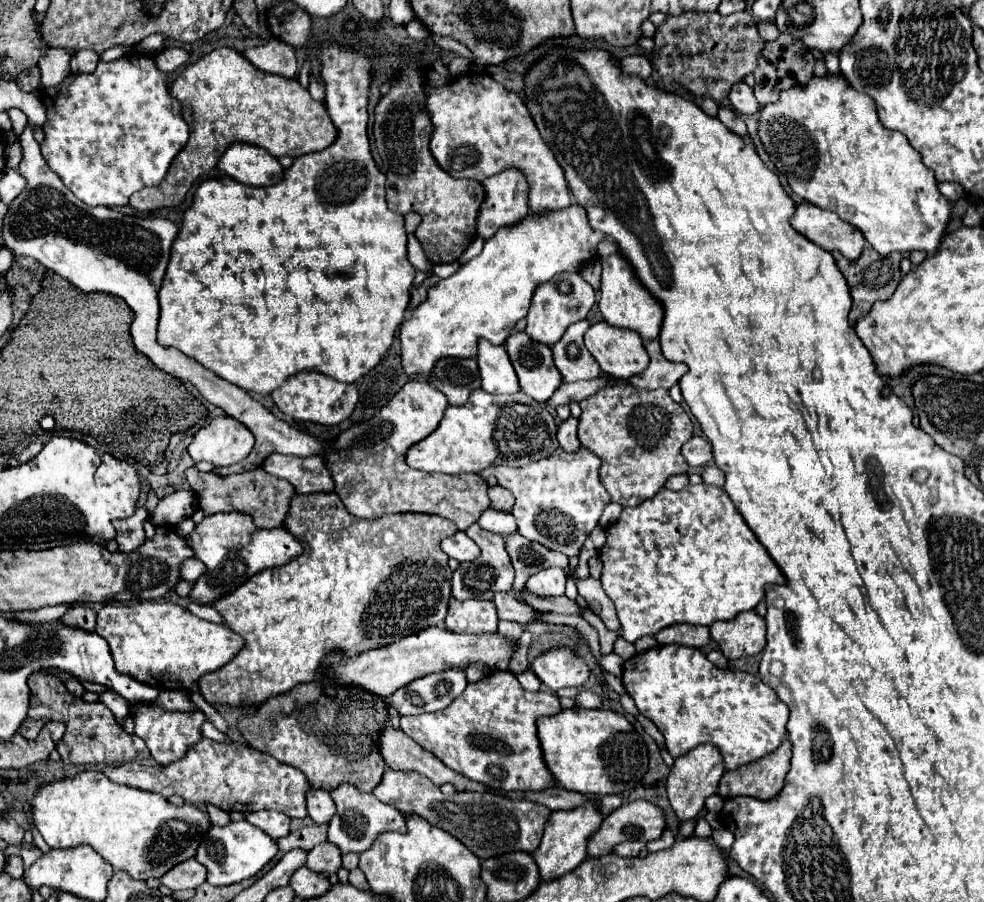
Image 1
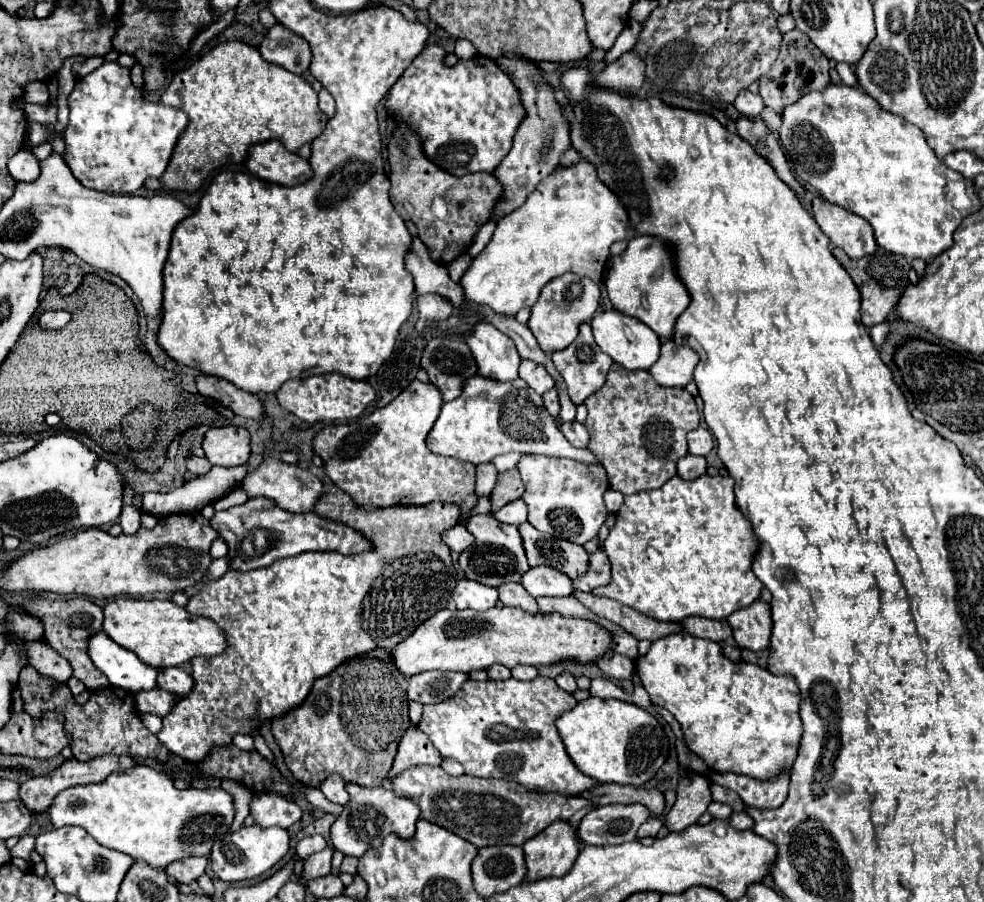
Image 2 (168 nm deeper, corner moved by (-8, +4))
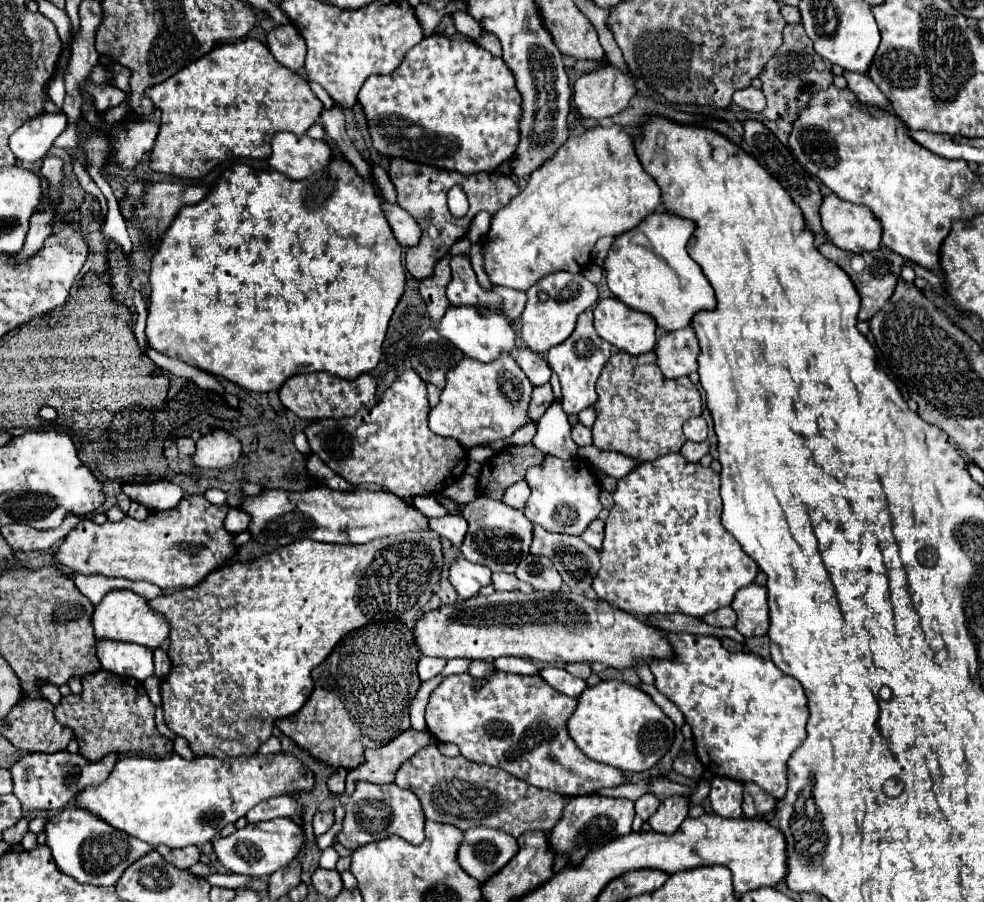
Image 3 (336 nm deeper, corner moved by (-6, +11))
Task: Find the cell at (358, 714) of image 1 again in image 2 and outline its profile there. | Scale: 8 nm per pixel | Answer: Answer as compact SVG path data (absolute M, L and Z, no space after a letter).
M383 648L353 656L331 674L315 680L301 706L289 710L285 716L273 718L273 736L281 746L285 764L293 772L295 780L307 786L319 786L329 774L337 772L347 782L357 782L359 786L381 786L397 754L399 740L409 728L409 698L405 696L405 688L407 676L397 672L393 658Z

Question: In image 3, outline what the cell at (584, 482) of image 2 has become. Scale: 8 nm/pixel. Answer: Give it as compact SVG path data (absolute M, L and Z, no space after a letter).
M547 455L541 465L533 465L527 469L525 481L531 487L531 495L527 499L523 513L531 523L537 523L547 531L581 535L603 509L599 501L601 485L589 461L583 461L583 459L563 461L559 457Z

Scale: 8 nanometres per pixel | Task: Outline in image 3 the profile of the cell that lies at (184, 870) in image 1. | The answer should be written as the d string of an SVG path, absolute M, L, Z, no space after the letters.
M159 845L159 847L155 847L157 849L157 853L165 859L165 861L169 861L171 865L175 865L177 869L189 869L189 867L193 867L197 861L199 861L199 849L197 847L185 847L185 849L167 849L165 845Z

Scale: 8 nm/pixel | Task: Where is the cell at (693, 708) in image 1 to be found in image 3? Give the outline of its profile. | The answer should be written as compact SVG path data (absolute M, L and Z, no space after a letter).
M667 633L665 637L671 641L669 645L675 655L671 655L671 659L651 659L649 667L655 675L655 687L681 709L685 721L691 725L699 761L713 775L741 783L753 781L781 799L787 789L787 759L805 741L805 725L809 719L807 697L801 683L777 669L773 661L765 661L755 653L727 651L717 635Z

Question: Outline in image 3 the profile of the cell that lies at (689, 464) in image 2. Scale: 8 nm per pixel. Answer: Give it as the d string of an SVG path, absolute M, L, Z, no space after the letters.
M687 441L683 447L681 447L681 455L685 457L687 463L699 463L699 459L703 455L709 453L709 443L703 441L703 443L693 443L693 441Z

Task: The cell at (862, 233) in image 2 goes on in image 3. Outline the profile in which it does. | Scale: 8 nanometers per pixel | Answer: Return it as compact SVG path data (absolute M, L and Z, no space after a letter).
M833 193L823 197L821 225L829 239L843 251L863 253L881 245L881 229L867 207L845 203Z

